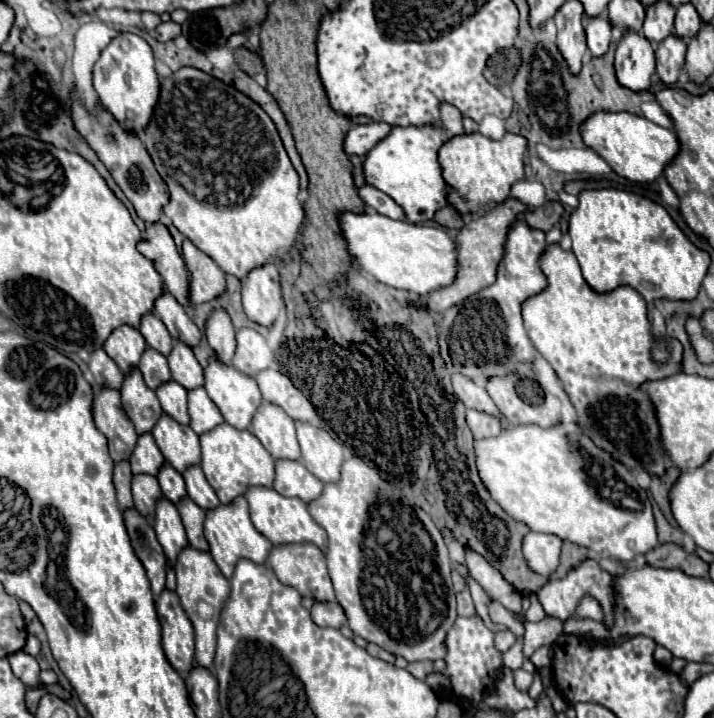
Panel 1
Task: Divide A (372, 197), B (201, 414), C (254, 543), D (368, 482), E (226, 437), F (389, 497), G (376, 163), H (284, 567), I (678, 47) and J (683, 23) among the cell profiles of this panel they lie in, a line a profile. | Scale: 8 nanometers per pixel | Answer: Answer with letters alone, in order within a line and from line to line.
A
B
C
D F
E
G
H
I
J

